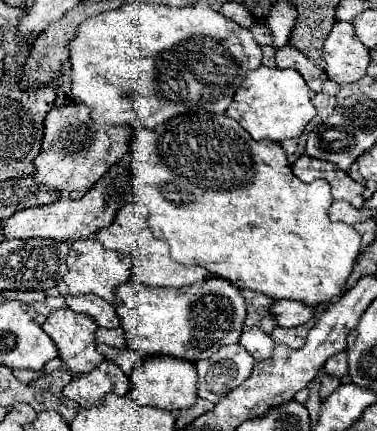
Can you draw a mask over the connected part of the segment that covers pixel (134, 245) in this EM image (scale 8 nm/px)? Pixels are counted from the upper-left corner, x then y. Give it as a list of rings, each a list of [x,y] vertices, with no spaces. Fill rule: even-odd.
[[[132,202],[132,204],[126,204],[124,208],[120,208],[114,222],[110,226],[98,230],[96,238],[104,248],[126,252],[132,260],[132,278],[140,280],[146,286],[174,286],[174,288],[180,288],[180,286],[194,284],[194,282],[206,278],[202,266],[184,266],[184,264],[178,264],[170,258],[168,246],[162,240],[156,240],[150,232],[148,212],[146,212],[146,206],[142,202]]]

